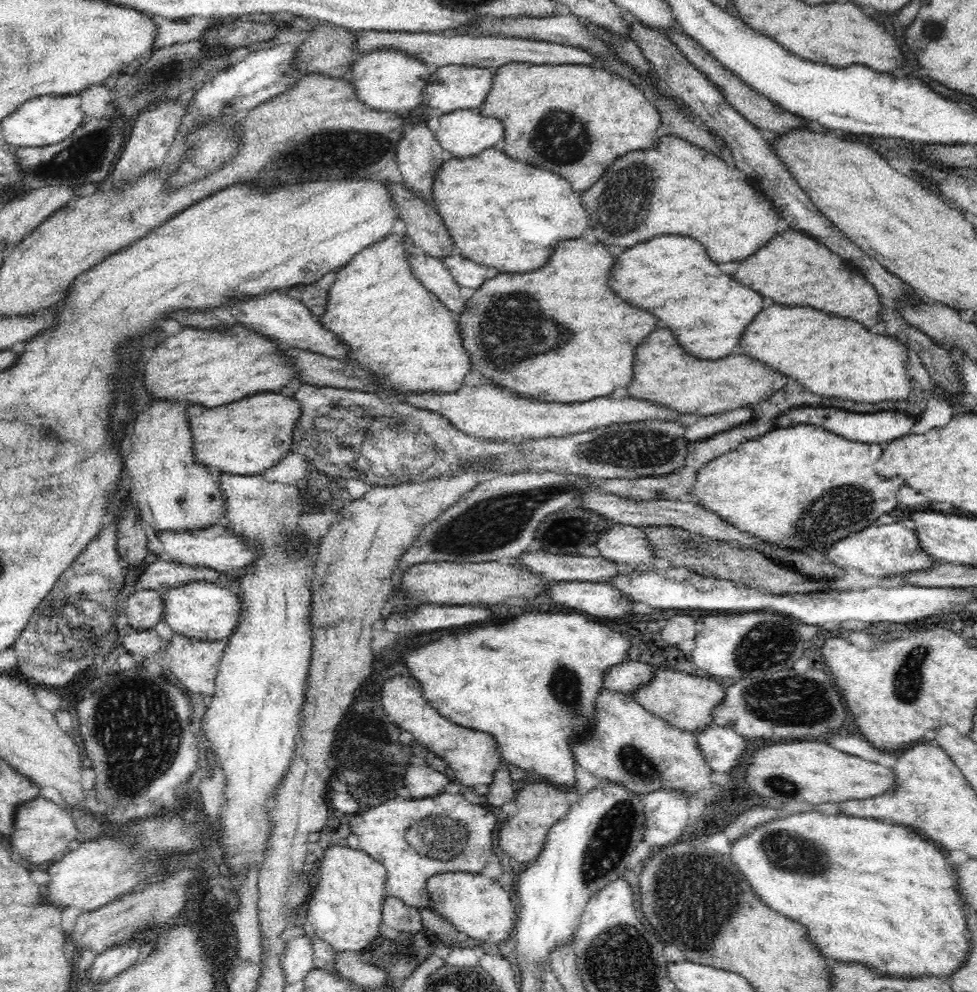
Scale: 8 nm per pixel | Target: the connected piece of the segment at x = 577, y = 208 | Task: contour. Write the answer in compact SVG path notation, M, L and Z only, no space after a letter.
M501 148L484 149L472 157L447 157L436 171L431 200L458 254L487 268L496 268L500 273L534 272L542 268L542 260L550 258L558 240L580 238L590 228L580 194L574 192L564 178L518 162L506 156Z

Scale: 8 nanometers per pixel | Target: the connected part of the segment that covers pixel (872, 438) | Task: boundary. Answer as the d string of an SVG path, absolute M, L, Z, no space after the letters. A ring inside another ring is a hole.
M793 408L789 411L784 411L780 418L776 420L777 428L788 428L797 424L816 424L822 426L834 434L844 436L846 440L854 440L854 442L888 442L894 438L903 437L904 434L910 432L911 426L915 423L916 417L909 417L907 414L884 411L876 413L856 413L844 412L844 410L836 410L836 408Z

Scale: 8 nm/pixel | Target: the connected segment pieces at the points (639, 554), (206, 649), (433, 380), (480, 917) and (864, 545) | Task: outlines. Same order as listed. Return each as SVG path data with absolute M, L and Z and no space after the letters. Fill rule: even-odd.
M614 523L598 533L593 546L600 551L600 557L626 568L650 564L657 557L646 540L645 527Z
M178 634L163 652L170 654L172 674L186 686L186 692L212 697L226 645L227 639L203 641Z
M405 233L388 235L363 249L350 260L350 264L337 271L336 279L328 290L326 312L319 317L319 322L352 348L350 358L354 362L360 362L366 370L372 370L382 378L382 382L376 384L378 389L403 396L449 395L464 385L464 376L471 366L470 359L462 346L458 321L451 310L414 277L408 263L409 248L413 245Z
M449 872L434 875L429 880L429 896L434 900L433 910L447 920L456 930L464 933L470 940L476 938L482 942L502 942L510 936L514 924L514 908L499 882L484 875L467 872Z
M876 522L856 534L848 535L844 540L834 543L822 552L830 562L843 569L856 567L862 574L890 578L898 574L916 574L932 570L940 563L932 553L925 551L920 535L914 528L907 528L902 522L876 525Z

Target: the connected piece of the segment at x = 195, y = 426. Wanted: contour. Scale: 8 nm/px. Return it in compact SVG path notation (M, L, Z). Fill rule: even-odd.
M274 392L246 396L218 408L188 408L191 434L194 436L191 450L195 466L214 466L210 469L228 475L260 475L262 470L278 464L290 450L298 412L302 410L294 398Z

